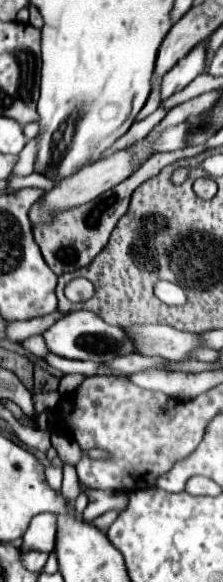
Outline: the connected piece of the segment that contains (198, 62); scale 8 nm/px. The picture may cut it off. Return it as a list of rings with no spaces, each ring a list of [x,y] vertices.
[[[203,42],[199,48],[195,48],[195,52],[189,52],[187,56],[183,56],[183,60],[179,60],[179,64],[175,64],[175,68],[167,72],[167,76],[163,76],[161,100],[167,100],[171,94],[185,88],[195,76],[203,74],[205,68],[207,68],[207,52]]]

